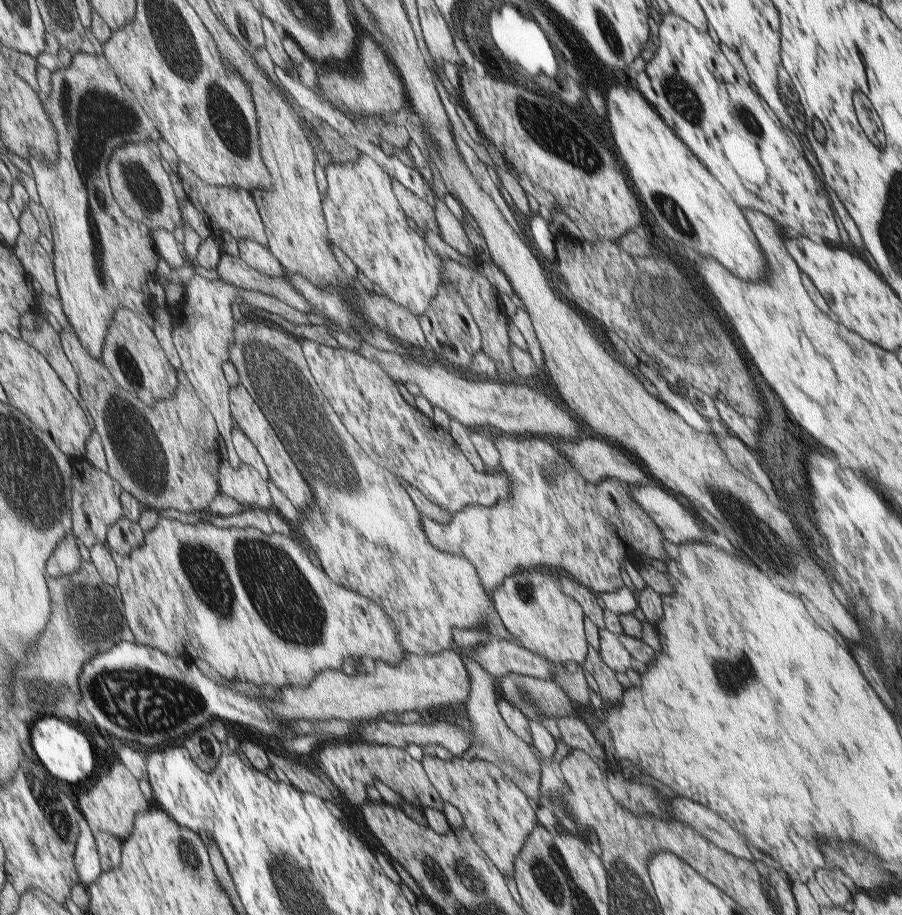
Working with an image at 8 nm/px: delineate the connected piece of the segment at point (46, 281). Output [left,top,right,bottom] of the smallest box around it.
[15,233,61,299]

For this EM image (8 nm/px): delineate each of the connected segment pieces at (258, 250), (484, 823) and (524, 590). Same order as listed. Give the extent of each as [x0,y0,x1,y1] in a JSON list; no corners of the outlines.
[[238,238,287,278],[421,755,536,877],[491,568,589,666]]

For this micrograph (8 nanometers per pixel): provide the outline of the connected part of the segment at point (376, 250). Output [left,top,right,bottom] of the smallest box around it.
[324,153,444,317]

